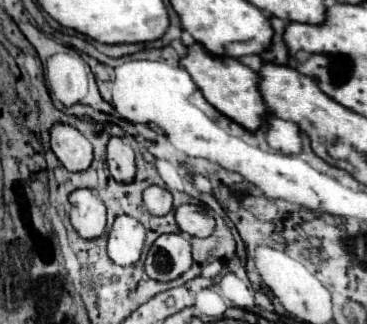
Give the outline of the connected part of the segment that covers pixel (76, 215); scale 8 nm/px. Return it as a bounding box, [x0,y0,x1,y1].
[69,189,105,239]

